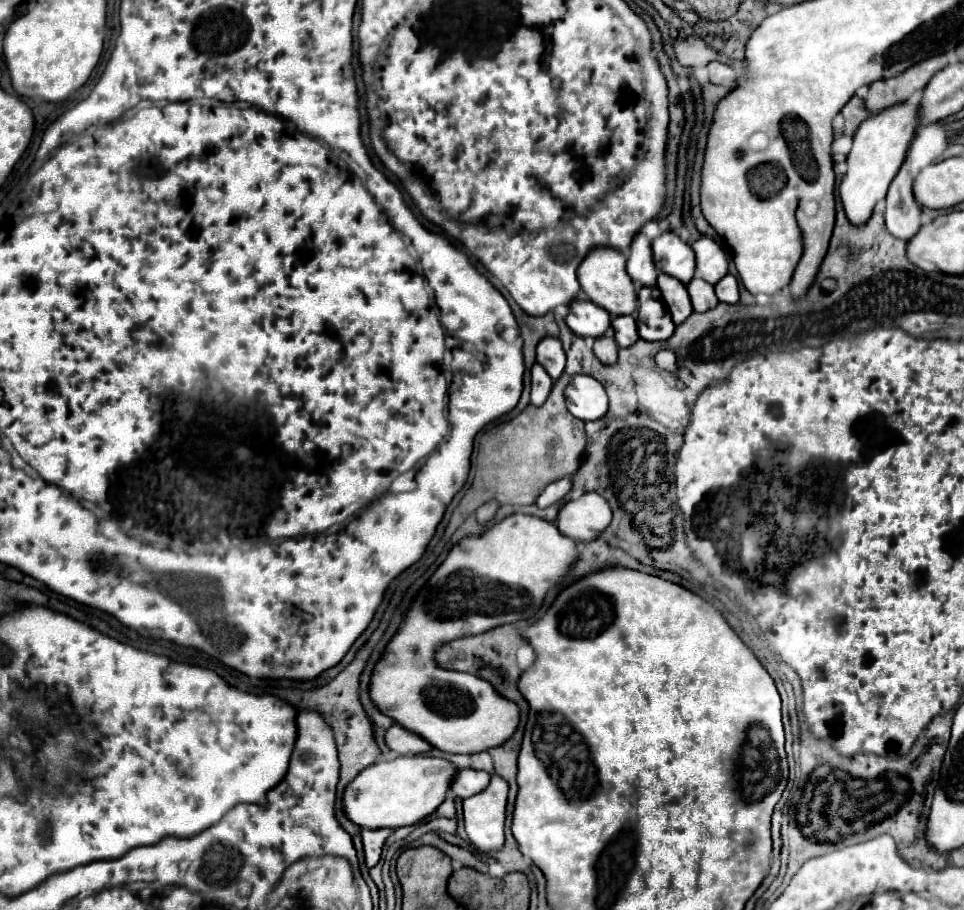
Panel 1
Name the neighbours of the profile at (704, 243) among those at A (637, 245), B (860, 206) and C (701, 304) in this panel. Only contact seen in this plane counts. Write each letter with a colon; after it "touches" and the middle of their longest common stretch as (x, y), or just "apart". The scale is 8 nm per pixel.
A: apart
B: apart
C: touches (704, 280)

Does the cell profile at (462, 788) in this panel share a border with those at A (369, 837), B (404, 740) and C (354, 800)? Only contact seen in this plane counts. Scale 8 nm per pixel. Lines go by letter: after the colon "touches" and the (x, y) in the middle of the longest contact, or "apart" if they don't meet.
A: apart
B: apart
C: touches (448, 781)

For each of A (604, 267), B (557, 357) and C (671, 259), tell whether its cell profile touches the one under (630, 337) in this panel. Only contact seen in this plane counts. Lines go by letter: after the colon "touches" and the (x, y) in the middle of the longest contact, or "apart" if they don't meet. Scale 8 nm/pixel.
A: touches (622, 314)
B: apart
C: apart

